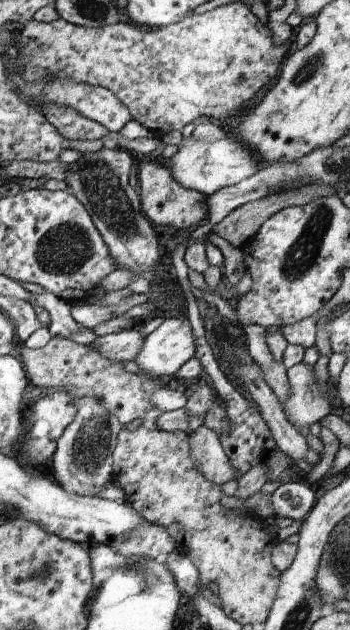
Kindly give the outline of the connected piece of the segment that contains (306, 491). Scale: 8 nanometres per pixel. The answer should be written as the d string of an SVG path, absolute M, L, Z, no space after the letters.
M289 482L277 488L271 498L274 501L274 518L303 521L316 503L315 487L303 482Z

